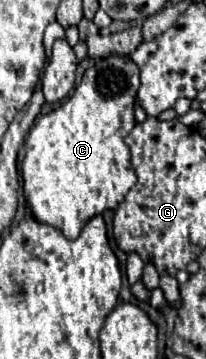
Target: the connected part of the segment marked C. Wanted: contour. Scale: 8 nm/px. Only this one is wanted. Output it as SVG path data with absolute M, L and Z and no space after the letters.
M109 56L97 60L87 68L75 94L67 98L59 108L41 116L29 130L25 140L25 160L21 164L23 196L31 206L31 214L37 222L61 230L69 240L75 240L83 226L105 210L115 210L131 186L137 182L135 170L129 164L129 148L125 136L135 126L133 102L139 90L139 68L135 62L123 56Z

